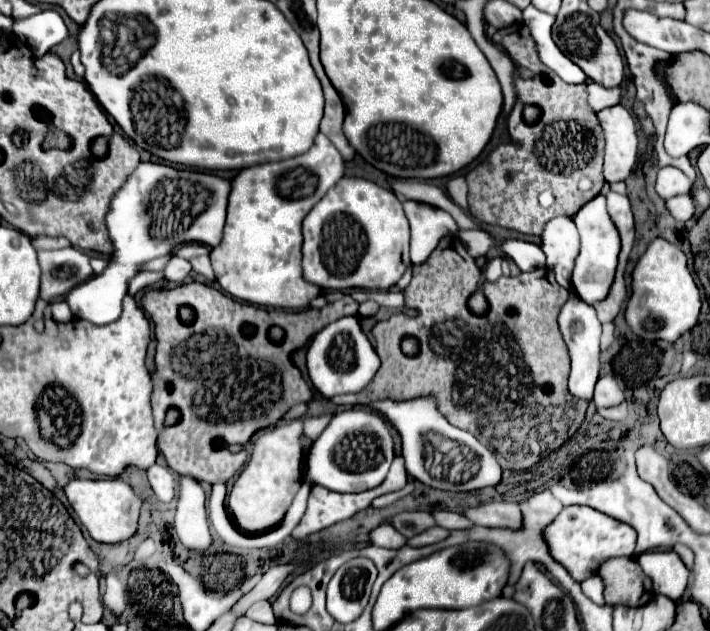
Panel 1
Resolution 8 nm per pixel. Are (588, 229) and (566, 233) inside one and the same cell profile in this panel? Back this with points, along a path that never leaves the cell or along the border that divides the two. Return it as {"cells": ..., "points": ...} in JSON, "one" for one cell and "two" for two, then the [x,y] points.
{"cells":"two","points":[[573,218],[580,235],[580,253],[574,262],[571,277],[573,290]]}

